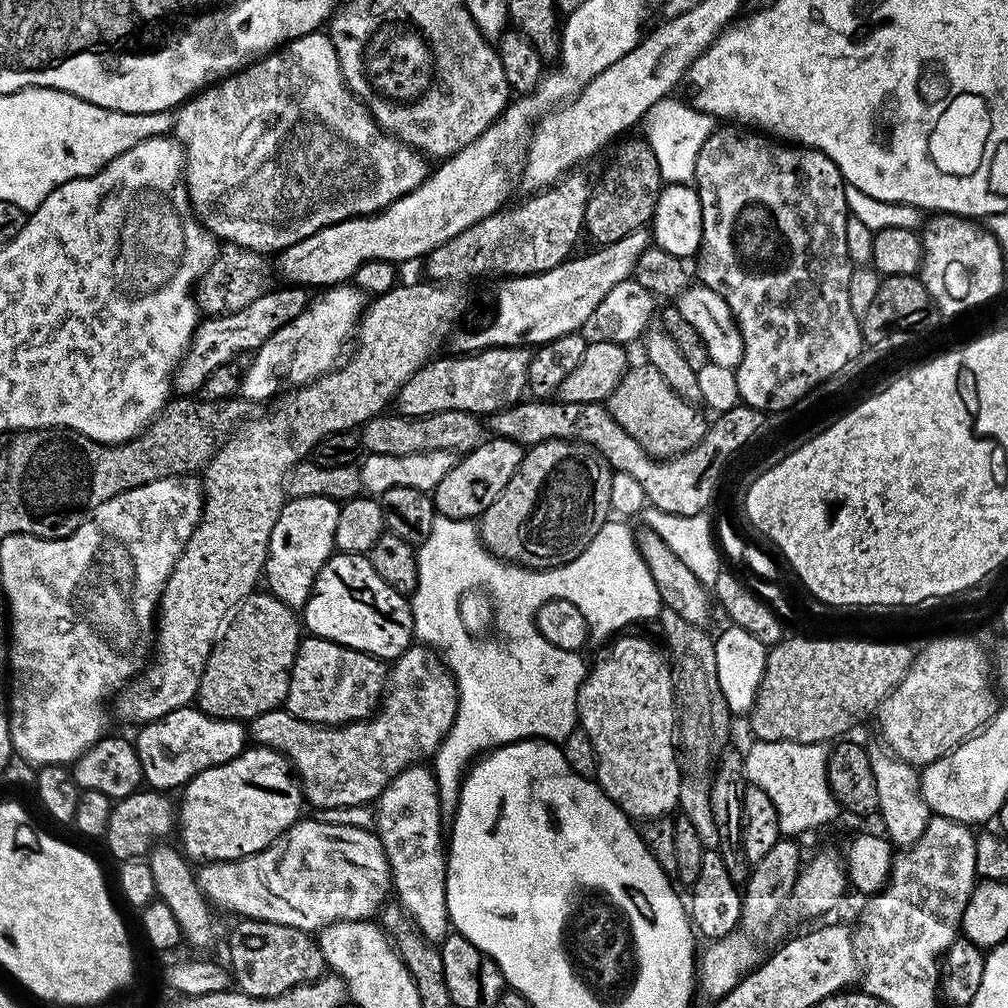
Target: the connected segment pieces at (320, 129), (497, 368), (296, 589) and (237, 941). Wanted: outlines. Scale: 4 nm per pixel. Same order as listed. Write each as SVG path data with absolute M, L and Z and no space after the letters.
M317 30L289 40L279 50L249 63L238 72L231 73L215 84L184 101L174 116L174 136L184 147L184 186L188 189L188 203L201 225L207 228L217 241L237 244L239 247L261 254L279 253L280 249L294 242L302 242L310 234L331 224L349 220L355 216L370 216L389 208L398 198L410 194L413 185L408 184L408 154L410 148L395 136L389 135L376 123L371 112L349 92L344 84L342 70L338 66L332 40Z
M527 347L515 348L484 348L467 354L447 354L433 358L419 368L400 388L394 401L399 415L429 416L446 410L462 410L481 418L487 418L496 412L506 410L511 404L521 403L525 399L528 387L528 371L532 352Z
M292 498L282 506L278 514L278 522L274 522L274 530L270 534L270 546L264 563L263 579L266 584L268 580L267 591L278 597L286 606L294 610L303 610L306 606L322 566L334 555L336 548L334 526L338 526L339 513L340 504L330 498Z
M241 919L228 936L228 960L232 979L239 991L248 996L270 998L286 990L309 984L325 975L326 965L319 943L309 933L294 926L265 920Z

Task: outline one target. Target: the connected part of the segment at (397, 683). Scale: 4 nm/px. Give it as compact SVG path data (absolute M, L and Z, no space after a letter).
M413 646L405 650L398 659L391 661L386 676L386 687L378 711L366 720L353 724L329 726L311 724L302 718L294 718L283 707L258 714L250 721L250 736L261 748L272 748L288 757L293 773L300 781L300 790L305 801L316 808L359 808L371 805L380 799L382 790L402 770L417 762L429 759L447 737L455 720L457 705L456 682L443 659L427 646Z

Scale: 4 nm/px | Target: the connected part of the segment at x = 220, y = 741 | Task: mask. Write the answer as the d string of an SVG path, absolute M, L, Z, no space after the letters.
M195 706L179 708L166 714L163 720L145 724L134 736L138 762L144 771L144 784L152 790L183 789L202 770L222 766L234 759L246 747L246 728L238 720L215 720Z

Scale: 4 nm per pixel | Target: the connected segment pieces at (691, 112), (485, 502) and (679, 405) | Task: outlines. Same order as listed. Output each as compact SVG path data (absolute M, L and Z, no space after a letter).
M667 96L656 102L643 117L644 138L654 151L661 179L665 183L691 183L695 179L697 156L703 142L716 129L715 117L689 103Z
M499 438L485 439L472 452L465 452L457 459L450 474L438 482L430 495L435 504L435 511L446 518L475 521L506 490L506 482L514 478L518 466L522 462L525 449L513 440Z
M647 362L633 363L628 373L608 395L606 406L614 414L614 422L656 460L668 460L688 452L708 433L710 424L697 405L684 400L670 388L669 383L655 367Z

